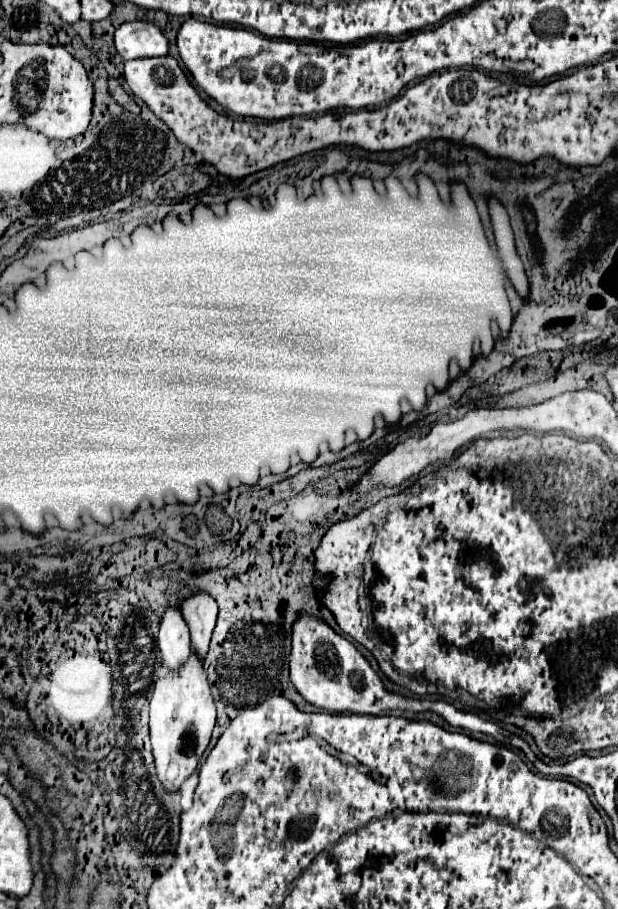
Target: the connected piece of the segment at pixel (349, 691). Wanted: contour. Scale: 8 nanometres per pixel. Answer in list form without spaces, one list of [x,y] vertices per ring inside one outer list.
[[[302,613],[292,623],[292,651],[290,651],[290,681],[296,691],[314,707],[324,711],[350,711],[350,713],[366,713],[366,715],[380,715],[390,709],[410,709],[410,711],[436,711],[440,713],[450,725],[492,735],[498,743],[506,743],[510,733],[500,725],[478,717],[476,713],[456,709],[446,701],[428,701],[428,699],[414,699],[400,693],[392,693],[384,687],[380,675],[370,667],[366,657],[344,637],[340,637],[322,617],[312,613]]]

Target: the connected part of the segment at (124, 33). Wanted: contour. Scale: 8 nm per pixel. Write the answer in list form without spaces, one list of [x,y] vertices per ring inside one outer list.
[[[130,21],[116,29],[114,45],[122,59],[168,55],[168,41],[162,31],[148,21]]]

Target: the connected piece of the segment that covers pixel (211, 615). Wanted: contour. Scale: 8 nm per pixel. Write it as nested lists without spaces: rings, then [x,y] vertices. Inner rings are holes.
[[[196,593],[182,603],[182,617],[190,629],[192,649],[194,655],[198,655],[200,659],[204,659],[208,653],[208,643],[216,625],[216,613],[218,607],[206,593]]]

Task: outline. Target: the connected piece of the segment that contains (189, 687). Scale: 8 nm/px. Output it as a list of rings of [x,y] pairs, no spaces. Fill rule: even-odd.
[[[194,655],[188,657],[186,667],[178,675],[160,677],[154,683],[150,699],[150,737],[152,755],[158,779],[168,793],[180,791],[182,783],[196,771],[204,755],[216,723],[216,707],[212,701],[210,685],[202,661]]]

